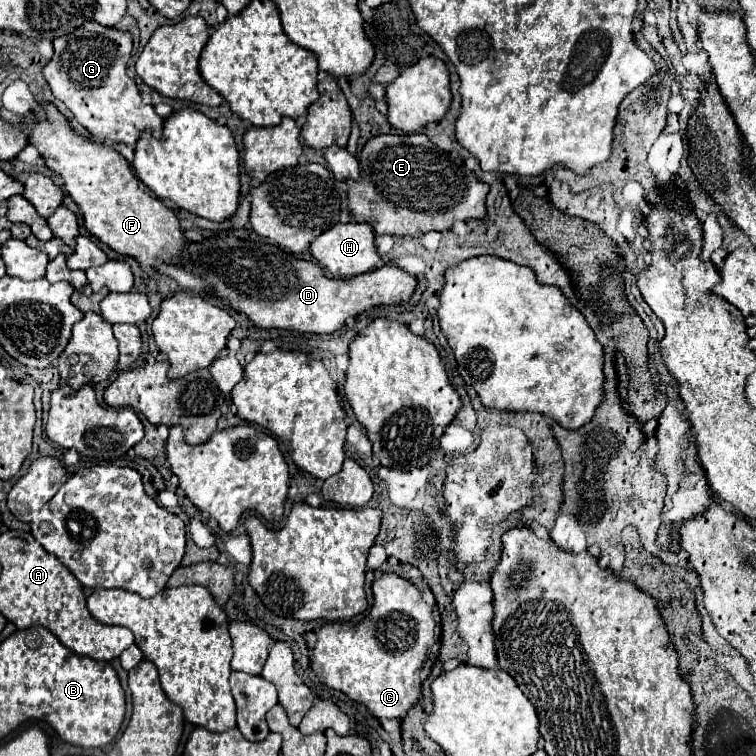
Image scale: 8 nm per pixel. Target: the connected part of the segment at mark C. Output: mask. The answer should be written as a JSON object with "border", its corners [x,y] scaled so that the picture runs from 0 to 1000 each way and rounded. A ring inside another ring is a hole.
{"border":[[[511,758],[492,774],[495,800],[489,811],[474,824],[431,824],[421,835],[421,851],[413,858],[413,888],[434,909],[458,917],[463,925],[487,935],[487,940],[500,951],[534,951],[537,943],[558,925],[556,885],[563,874],[566,856],[574,851],[577,821],[571,816],[571,803],[558,795],[558,784],[537,766]]]}

